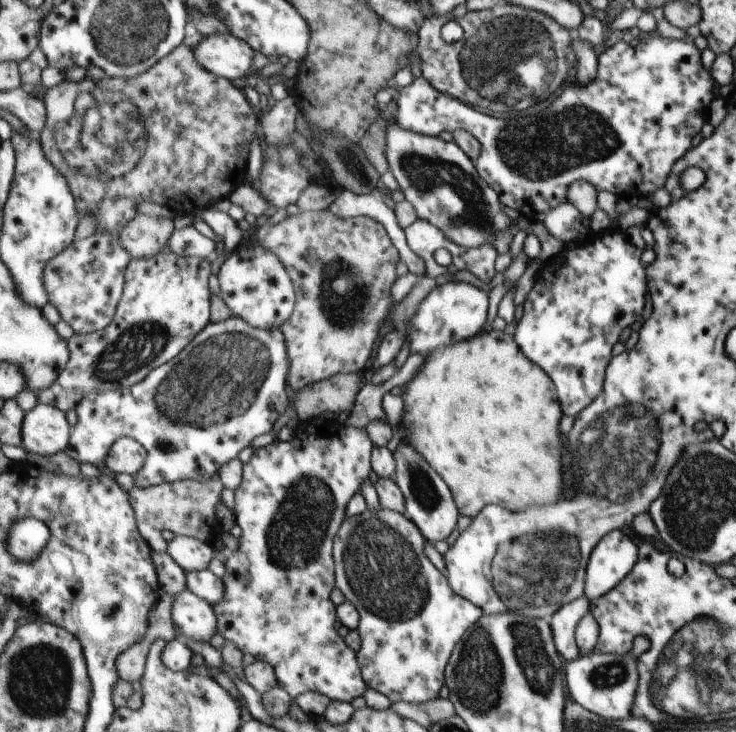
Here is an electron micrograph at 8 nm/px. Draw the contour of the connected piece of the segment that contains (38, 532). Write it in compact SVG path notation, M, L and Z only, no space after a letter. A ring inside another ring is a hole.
M14 521L8 534L7 546L18 559L32 561L41 554L50 538L50 528L41 521Z

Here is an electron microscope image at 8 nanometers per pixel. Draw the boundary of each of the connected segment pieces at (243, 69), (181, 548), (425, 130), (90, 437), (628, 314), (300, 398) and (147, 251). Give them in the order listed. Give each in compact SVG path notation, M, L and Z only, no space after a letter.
M231 31L215 33L204 37L194 50L201 66L212 71L217 76L228 78L230 81L239 80L239 78L251 74L253 72L251 71L251 68L253 68L253 58L257 55L257 52L252 46L249 46L248 42L241 40Z
M176 535L168 544L167 551L185 572L202 571L209 568L215 548L212 544L187 535Z
M649 34L649 37L638 39L635 46L631 46L622 40L612 46L607 47L598 56L596 56L596 73L595 76L586 83L579 83L574 81L561 90L561 94L545 108L545 112L538 112L534 115L518 116L514 118L494 118L487 114L482 114L476 107L472 107L468 103L461 102L460 99L450 97L443 94L428 83L422 76L413 78L410 84L401 87L399 96L395 101L396 109L394 121L406 131L413 131L415 134L427 135L429 137L437 137L439 132L455 132L457 129L463 129L470 132L480 142L480 153L477 155L475 167L477 174L499 195L500 202L513 208L525 219L538 219L551 210L554 206L566 202L568 188L572 182L585 181L591 183L599 192L611 192L617 197L637 196L639 192L643 196L651 196L651 192L655 192L657 188L663 188L663 182L669 174L669 170L675 167L677 161L688 152L687 148L691 146L691 138L699 132L701 124L705 122L707 116L707 108L709 102L715 98L715 91L713 91L713 81L710 72L707 72L701 62L699 62L699 50L691 44L691 39L681 38L662 38L655 34Z
M232 314L220 323L209 323L189 348L185 348L181 358L157 368L138 385L84 395L74 408L78 421L65 452L79 464L89 462L104 468L109 449L115 442L121 437L133 437L148 450L144 468L134 475L137 487L147 488L185 479L208 481L251 446L257 436L271 432L275 422L286 414L289 408L287 374L289 355L283 331L280 328L260 329Z
M612 229L597 234L597 238L585 246L573 250L561 249L544 260L534 279L533 288L526 294L522 315L516 324L513 338L520 350L552 379L563 414L575 417L581 409L591 404L601 392L603 370L607 370L611 348L619 338L619 332L637 320L645 300L645 273L639 258L642 252L623 238L623 232Z
M339 373L314 382L295 394L296 415L309 422L322 412L349 412L357 392L359 378L355 373Z
M139 213L119 233L121 246L133 259L157 256L176 231L173 219Z

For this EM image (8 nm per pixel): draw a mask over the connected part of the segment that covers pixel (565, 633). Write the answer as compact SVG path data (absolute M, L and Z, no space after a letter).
M581 595L579 598L564 604L548 620L555 635L556 650L565 662L581 656L580 649L575 641L575 628L580 618L588 612L589 600Z

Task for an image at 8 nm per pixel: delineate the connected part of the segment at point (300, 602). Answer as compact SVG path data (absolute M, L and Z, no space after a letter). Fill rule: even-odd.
M343 426L337 434L327 434L316 432L312 428L306 428L303 433L290 441L275 439L270 445L254 450L249 457L249 461L244 464L244 479L239 488L236 488L236 505L233 510L236 516L236 522L242 530L239 538L239 547L228 557L225 565L225 574L222 577L226 590L224 592L224 601L215 606L218 618L218 632L226 641L233 641L245 653L251 654L257 661L265 661L271 664L276 670L276 675L281 685L293 699L302 694L321 691L335 701L350 702L355 696L361 696L367 688L367 684L360 675L360 667L356 662L355 653L345 644L343 637L339 636L335 622L338 619L338 606L331 602L331 592L337 588L336 583L336 559L334 558L334 542L336 536L340 533L347 518L347 505L355 492L359 490L361 482L369 476L372 468L369 468L369 452L372 452L373 443L368 437L364 427Z

